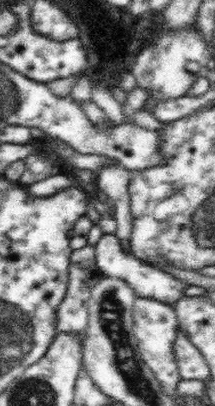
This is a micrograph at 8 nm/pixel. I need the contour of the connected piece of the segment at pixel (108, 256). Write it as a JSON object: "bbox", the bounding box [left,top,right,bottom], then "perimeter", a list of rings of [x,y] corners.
{"bbox":[93,233,188,305],"perimeter":[[[104,233],[102,238],[98,240],[98,244],[93,248],[96,252],[96,267],[98,267],[98,271],[102,273],[103,277],[122,279],[126,285],[133,289],[136,296],[150,297],[151,300],[164,301],[164,304],[171,305],[175,305],[178,300],[182,300],[182,297],[185,296],[183,289],[188,285],[163,272],[158,267],[151,266],[151,264],[147,264],[131,253],[122,250],[115,233]]]}

